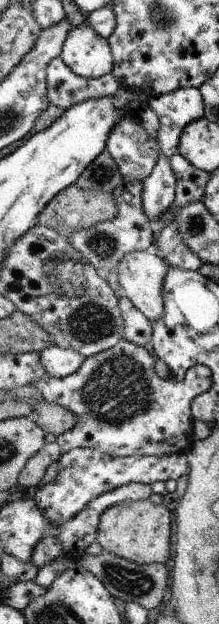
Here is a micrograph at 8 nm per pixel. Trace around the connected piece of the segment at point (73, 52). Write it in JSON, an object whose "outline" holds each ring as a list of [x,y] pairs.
{"outline":[[[85,23],[68,32],[60,57],[72,67],[75,74],[86,79],[98,79],[115,68],[108,39]]]}

